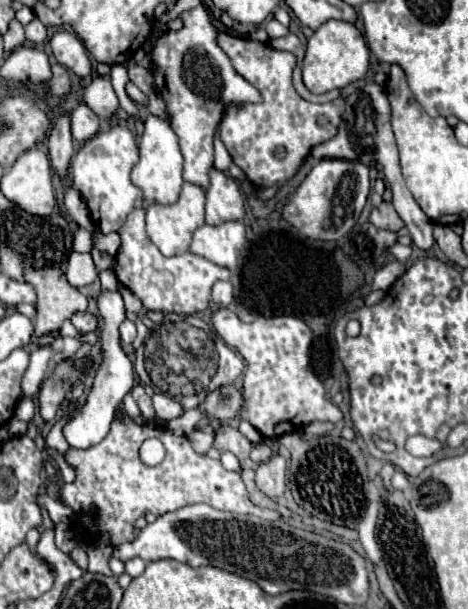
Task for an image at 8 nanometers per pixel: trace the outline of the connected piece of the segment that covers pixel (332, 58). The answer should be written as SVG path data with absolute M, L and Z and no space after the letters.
M328 20L308 40L302 64L302 80L310 92L324 94L364 78L364 74L368 72L368 64L370 64L370 50L366 46L366 40L362 38L362 32L350 22Z

